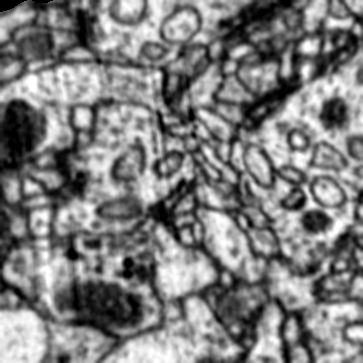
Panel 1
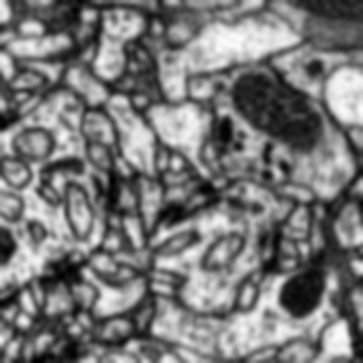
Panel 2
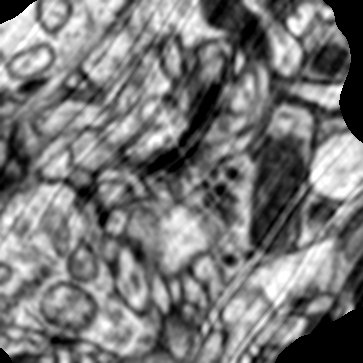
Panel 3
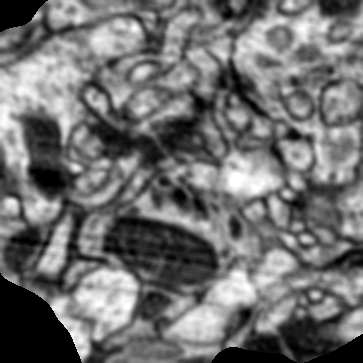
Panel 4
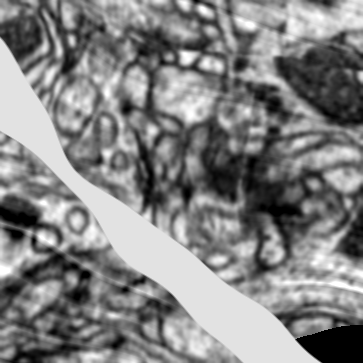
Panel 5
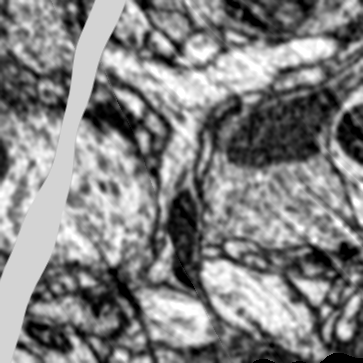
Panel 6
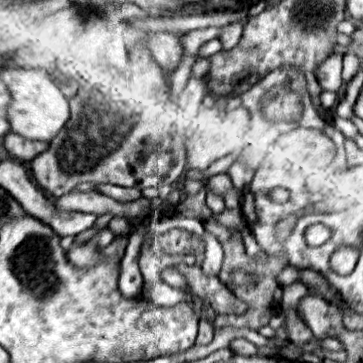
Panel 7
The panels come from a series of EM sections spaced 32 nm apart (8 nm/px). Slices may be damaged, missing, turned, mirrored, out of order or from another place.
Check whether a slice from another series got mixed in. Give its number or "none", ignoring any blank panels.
6

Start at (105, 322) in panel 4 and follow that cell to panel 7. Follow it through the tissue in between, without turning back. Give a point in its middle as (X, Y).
(40, 105)

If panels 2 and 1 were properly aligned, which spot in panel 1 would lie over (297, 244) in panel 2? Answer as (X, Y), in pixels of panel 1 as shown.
(40, 189)

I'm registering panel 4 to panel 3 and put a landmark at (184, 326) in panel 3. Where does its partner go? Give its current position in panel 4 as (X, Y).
(310, 212)

